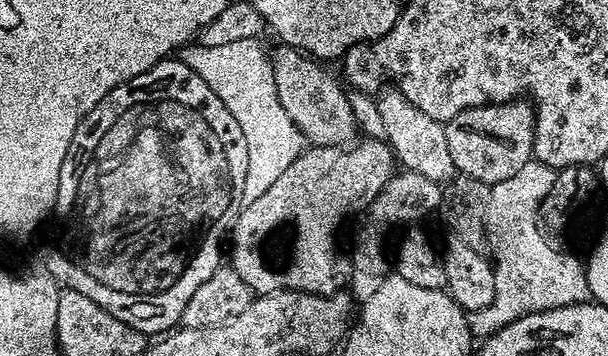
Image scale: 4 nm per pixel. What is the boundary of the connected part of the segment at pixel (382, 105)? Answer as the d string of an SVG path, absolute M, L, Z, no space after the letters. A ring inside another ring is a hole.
M384 89L376 99L379 116L387 131L386 143L392 148L396 161L406 171L422 174L438 184L447 183L457 173L453 166L453 160L449 155L448 142L445 139L445 126L438 120L430 118L417 107L409 103L398 92L398 89Z

